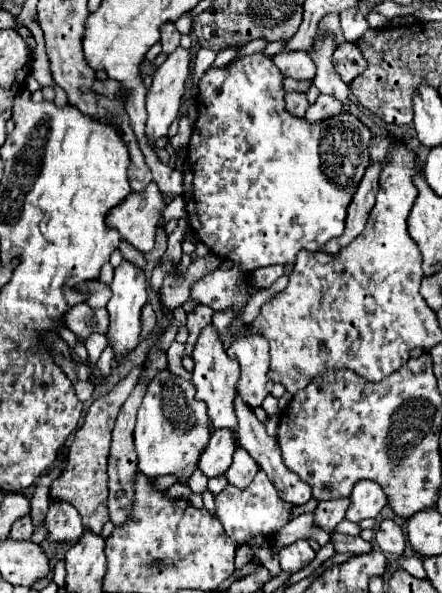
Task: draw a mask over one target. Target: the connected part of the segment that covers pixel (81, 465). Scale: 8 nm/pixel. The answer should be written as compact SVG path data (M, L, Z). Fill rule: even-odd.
M142 366L134 367L131 373L120 381L108 395L98 397L90 405L84 425L78 429L78 433L74 433L74 441L68 447L66 469L50 485L52 499L70 501L78 509L78 513L82 515L84 527L92 529L94 533L100 533L102 525L108 521L108 505L106 505L106 497L108 497L106 481L108 481L108 477L106 477L106 465L108 465L108 451L110 451L110 433L114 429L114 421L116 421L116 417L120 413L120 407L124 405L137 384L143 370Z

